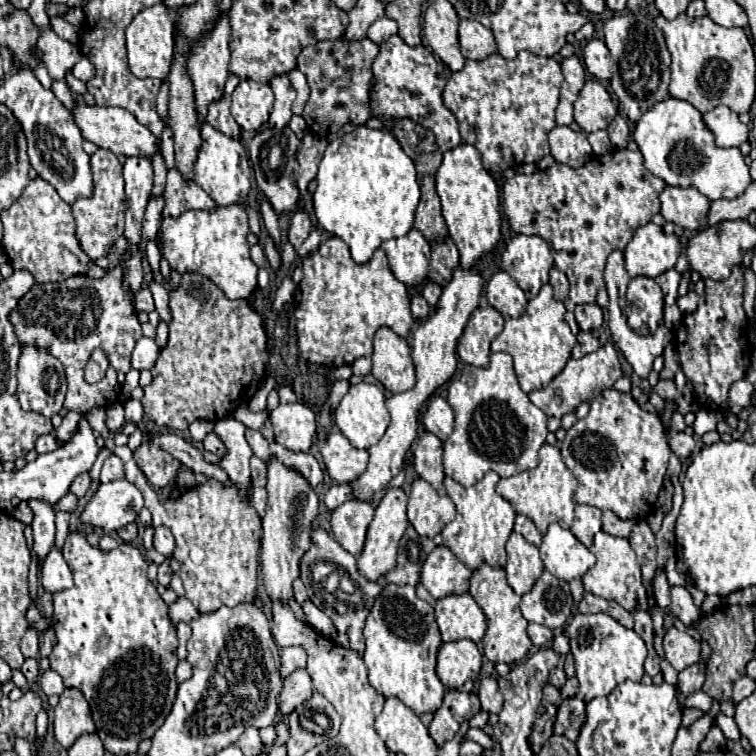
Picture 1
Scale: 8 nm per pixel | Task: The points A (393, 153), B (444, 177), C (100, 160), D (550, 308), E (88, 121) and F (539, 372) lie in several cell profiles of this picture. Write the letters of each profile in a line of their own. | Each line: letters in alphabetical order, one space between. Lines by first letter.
A
B
C
D F
E

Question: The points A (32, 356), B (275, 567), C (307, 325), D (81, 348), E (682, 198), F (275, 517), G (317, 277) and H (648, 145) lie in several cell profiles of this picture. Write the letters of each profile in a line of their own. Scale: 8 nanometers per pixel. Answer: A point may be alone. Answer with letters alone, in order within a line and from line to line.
A
B F
C G
D
E
H

